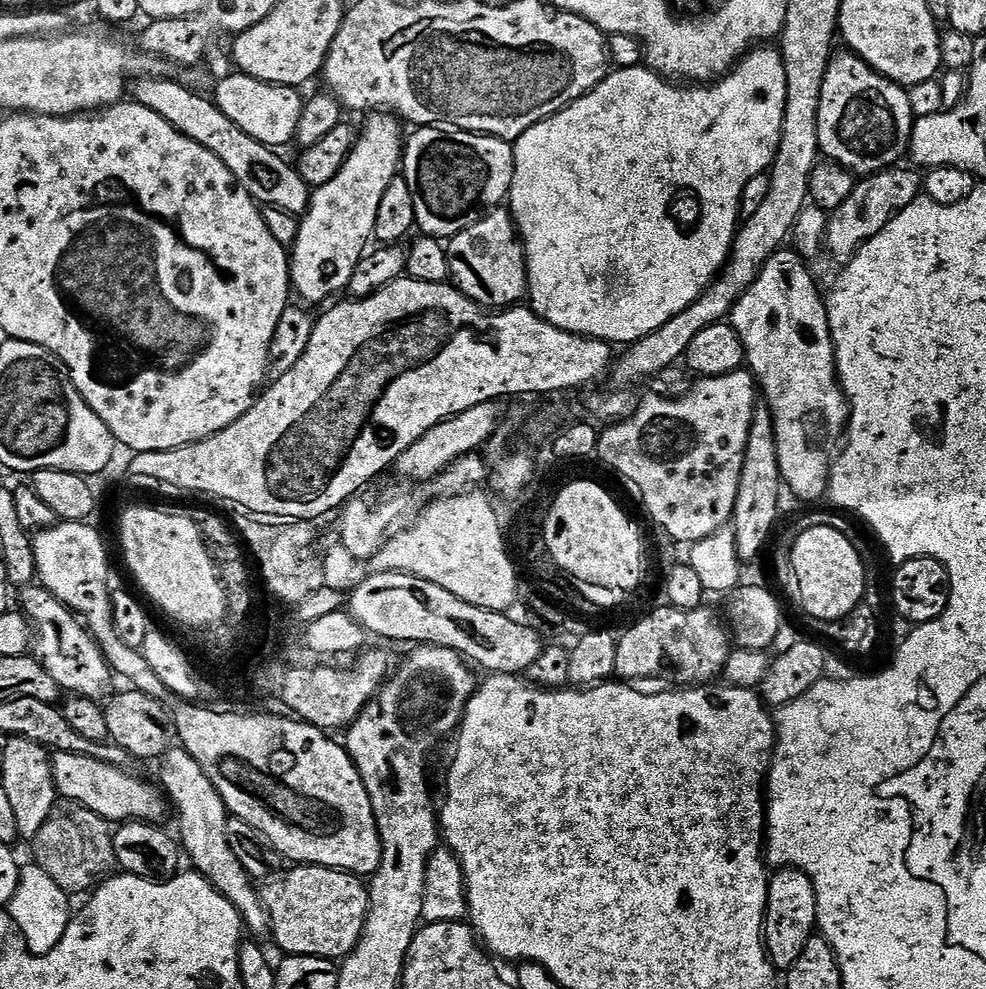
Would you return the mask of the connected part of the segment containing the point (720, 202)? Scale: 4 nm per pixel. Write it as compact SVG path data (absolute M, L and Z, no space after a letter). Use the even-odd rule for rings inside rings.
M756 46L727 76L721 76L707 86L681 86L669 82L647 66L616 68L609 71L607 78L594 86L594 90L575 100L569 108L530 126L526 134L514 141L514 178L507 203L516 221L516 230L524 241L524 256L528 259L528 296L532 311L567 332L607 340L616 346L634 344L646 334L666 326L670 318L682 314L682 310L691 306L712 285L712 281L724 271L730 260L738 237L738 225L742 220L740 203L746 182L750 182L750 178L765 175L780 150L787 89L786 66L780 57L779 47Z

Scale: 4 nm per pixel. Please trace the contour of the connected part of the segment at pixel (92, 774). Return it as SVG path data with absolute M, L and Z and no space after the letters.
M56 752L51 761L56 790L64 800L73 800L75 804L86 806L109 822L163 821L166 800L155 783L147 784L146 781L131 776L124 772L128 770L121 765L107 764L98 758L83 756L77 752Z

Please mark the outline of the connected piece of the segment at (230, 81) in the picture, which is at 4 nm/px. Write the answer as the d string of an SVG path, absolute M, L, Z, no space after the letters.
M239 70L233 71L233 76L228 76L220 85L216 88L216 93L214 93L214 99L217 107L220 108L222 114L226 114L226 118L230 118L230 122L234 122L234 126L238 126L238 130L246 130L246 134L250 134L250 138L254 138L258 142L262 142L267 146L267 148L275 148L277 150L283 149L283 144L292 144L296 138L296 131L298 126L302 122L302 116L304 114L304 106L306 103L305 97L300 97L301 94L297 89L288 88L284 84L271 84L270 82L262 82L258 78L250 78L245 72Z

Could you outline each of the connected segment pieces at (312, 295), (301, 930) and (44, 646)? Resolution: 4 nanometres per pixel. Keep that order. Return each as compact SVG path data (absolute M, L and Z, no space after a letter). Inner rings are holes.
M381 110L365 120L368 121L364 129L359 129L352 152L338 174L313 191L307 212L299 217L296 240L290 246L292 286L295 295L300 295L308 306L331 301L336 298L331 296L347 289L354 266L369 251L368 239L375 237L382 194L386 194L386 186L397 179L402 168L406 131L401 117Z
M305 864L303 866L292 866L289 872L285 870L276 870L264 880L264 885L259 885L258 891L262 902L268 911L270 918L270 936L276 939L276 944L281 948L281 953L289 956L317 956L323 960L339 961L341 958L351 956L352 951L356 949L356 944L360 940L360 935L364 929L364 920L368 916L368 889L365 881L361 877L354 876L350 872L345 872L339 868L323 868L320 864Z
M28 586L21 592L24 593L20 596L19 607L34 625L36 659L42 666L46 666L46 670L65 693L103 701L113 691L114 673L100 643L92 637L83 619L43 586Z

